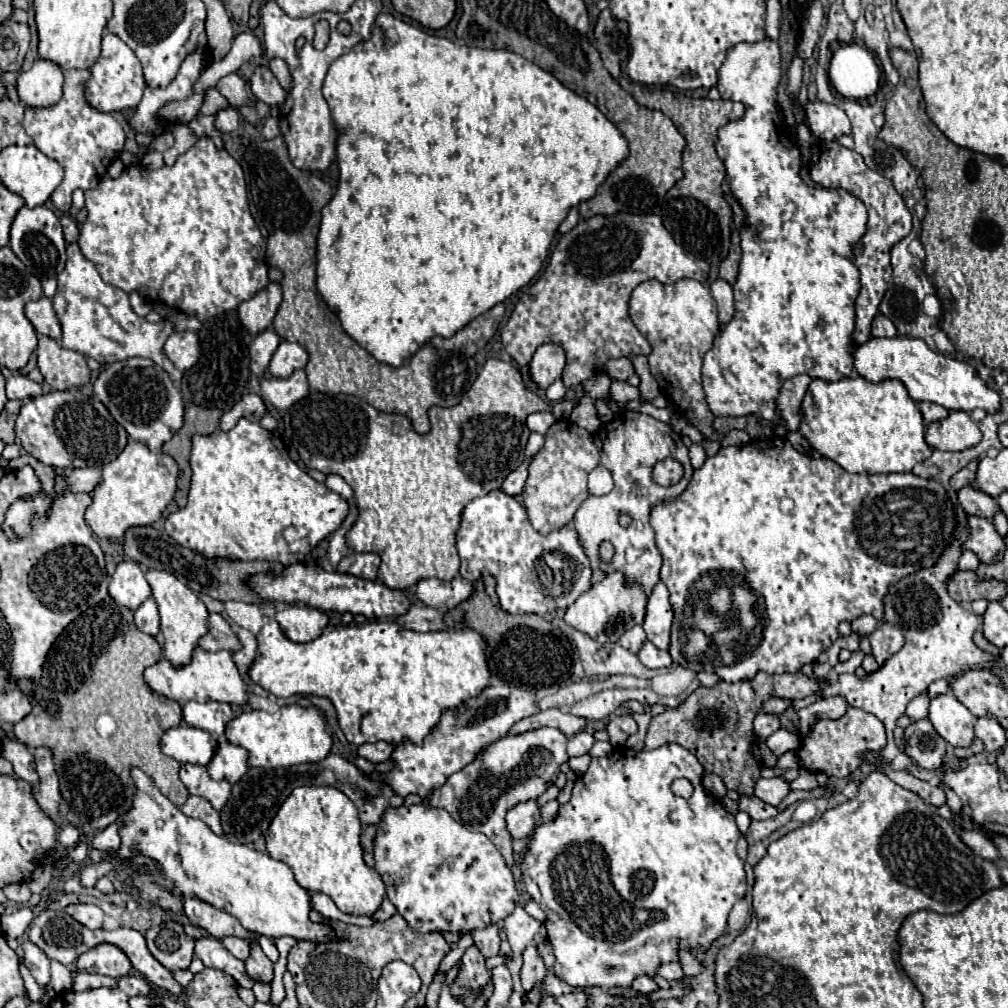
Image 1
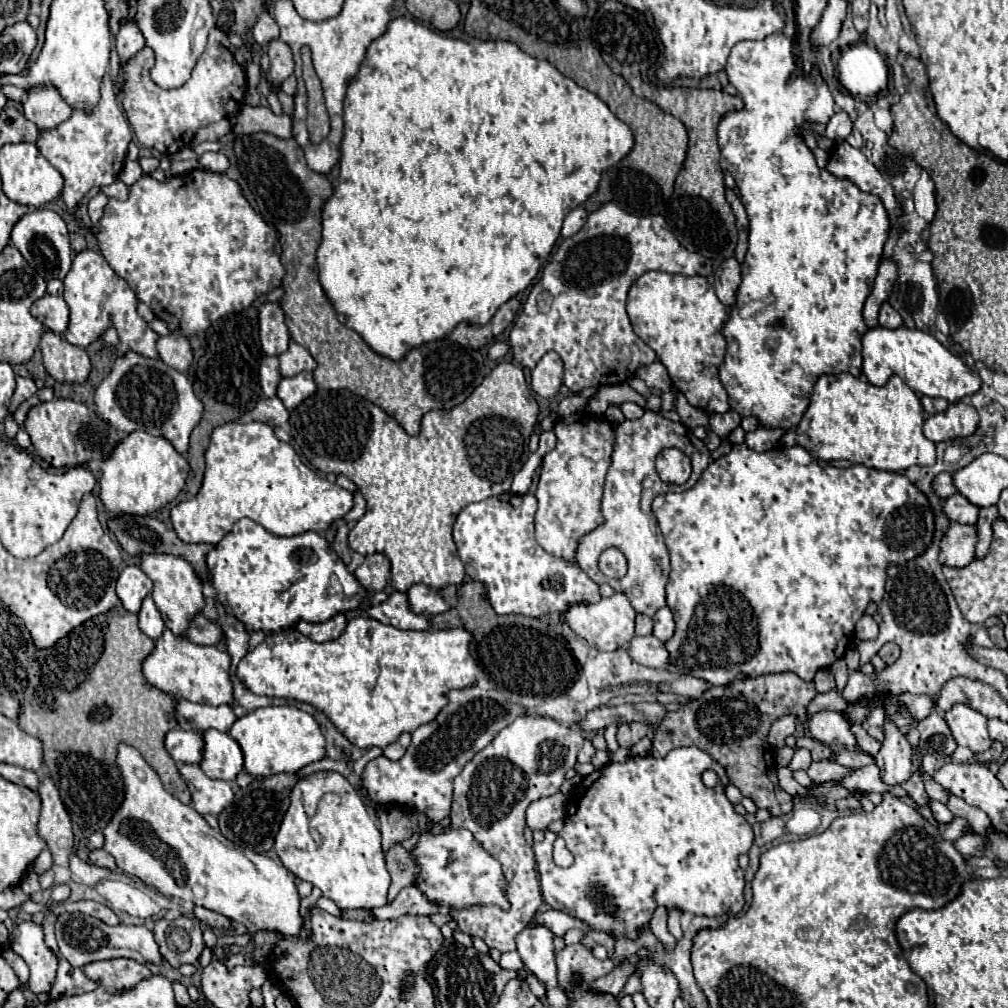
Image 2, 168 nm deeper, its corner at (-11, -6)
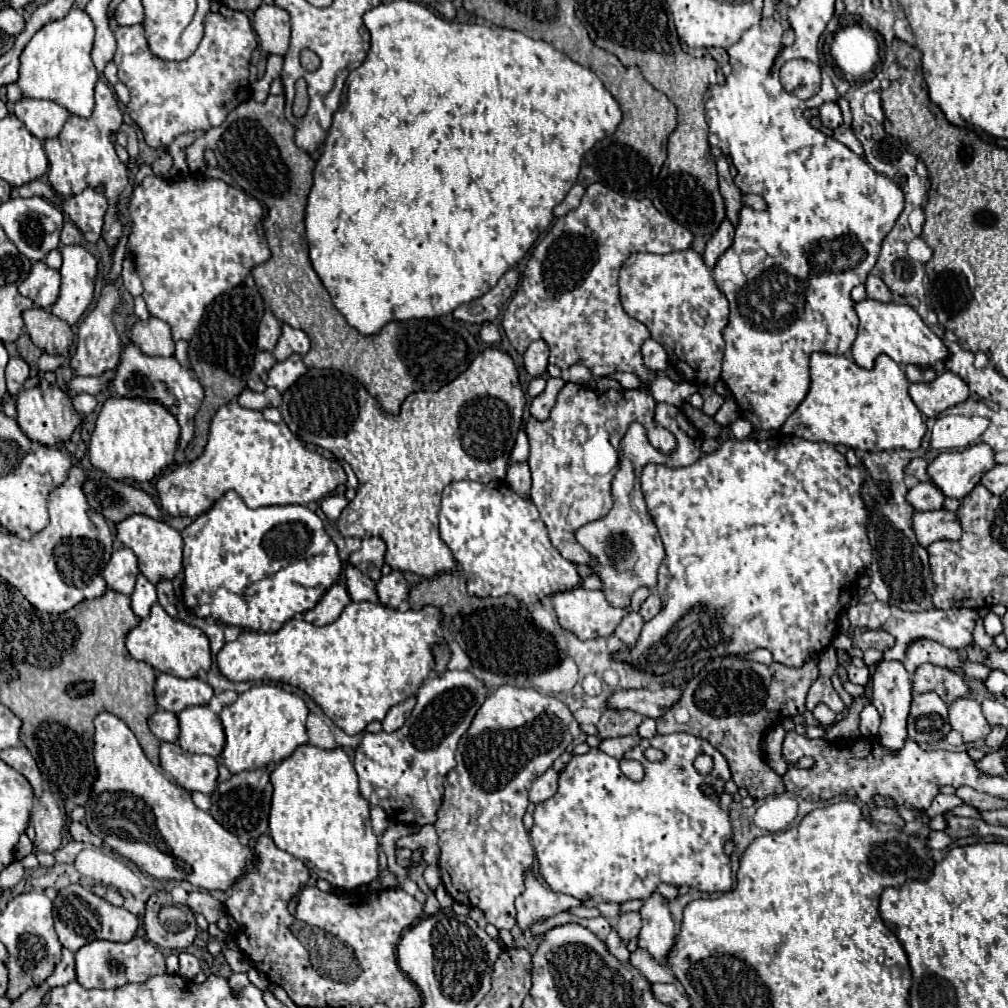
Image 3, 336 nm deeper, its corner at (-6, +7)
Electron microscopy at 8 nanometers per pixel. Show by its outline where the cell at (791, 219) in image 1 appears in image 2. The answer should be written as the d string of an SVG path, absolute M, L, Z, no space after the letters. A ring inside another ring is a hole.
M781 31L769 35L767 39L761 39L761 41L737 43L731 49L725 71L727 71L729 83L737 89L737 97L743 99L745 107L743 107L743 111L733 111L733 113L725 115L719 123L719 129L717 129L719 149L721 149L721 167L725 171L733 173L741 201L743 201L745 211L749 215L749 251L747 251L745 261L741 265L743 281L737 289L737 305L731 311L731 319L723 327L723 335L727 341L727 353L725 353L723 365L719 367L719 379L721 379L721 383L729 395L729 407L735 413L739 413L741 417L751 417L751 415L761 417L771 427L783 427L783 429L797 427L799 419L803 417L803 411L807 409L811 389L813 389L815 381L819 379L819 375L839 375L839 373L851 373L855 377L861 375L861 367L863 367L861 339L869 329L863 321L863 303L871 293L871 283L874 283L877 267L879 267L879 261L883 255L883 245L889 237L889 219L887 219L887 213L883 209L881 199L875 195L859 191L853 183L849 183L845 179L833 177L831 173L827 173L827 169L819 169L811 149L803 143L801 123L803 121L827 123L831 119L831 115L835 113L835 103L833 103L833 97L831 97L827 85L813 85L813 87L793 85L795 69L797 67L795 67L795 59L793 59L793 45Z

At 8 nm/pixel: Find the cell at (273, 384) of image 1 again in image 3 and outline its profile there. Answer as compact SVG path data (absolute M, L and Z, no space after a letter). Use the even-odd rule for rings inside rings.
M292 354L284 362L276 362L268 372L268 386L274 386L278 392L284 392L290 388L302 374L306 372L306 366L302 362L300 354Z

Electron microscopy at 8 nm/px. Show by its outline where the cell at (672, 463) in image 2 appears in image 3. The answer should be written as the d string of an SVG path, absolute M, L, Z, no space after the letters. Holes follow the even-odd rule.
M566 382L556 398L554 408L550 410L550 418L538 422L534 416L530 416L524 422L524 432L530 440L528 466L532 472L532 502L536 504L544 524L548 526L552 544L566 560L574 564L586 564L590 560L588 552L574 540L574 532L580 526L606 516L612 506L612 474L590 476L586 474L582 464L582 444L588 440L590 422L602 422L606 430L612 432L612 438L618 442L618 448L629 425L640 422L646 426L648 438L656 440L656 448L660 448L662 452L672 452L676 440L668 430L654 424L654 406L656 402L646 390L620 388L598 394L596 390L586 388L584 384Z

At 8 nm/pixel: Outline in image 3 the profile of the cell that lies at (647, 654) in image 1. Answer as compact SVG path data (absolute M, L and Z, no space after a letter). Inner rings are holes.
M630 610L630 612L626 614L626 618L618 624L618 628L616 628L614 636L616 636L616 638L620 638L626 646L632 646L632 644L638 640L642 626L644 626L642 616L640 616L638 612L632 612L632 610Z

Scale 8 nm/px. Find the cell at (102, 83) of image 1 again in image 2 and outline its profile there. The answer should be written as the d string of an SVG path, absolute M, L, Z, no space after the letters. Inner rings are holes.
M129 21L123 23L117 37L115 37L115 49L119 55L119 81L121 83L123 83L123 75L121 75L123 65L127 65L131 61L131 57L135 57L143 47L145 47L145 39L139 33L137 25L129 23Z

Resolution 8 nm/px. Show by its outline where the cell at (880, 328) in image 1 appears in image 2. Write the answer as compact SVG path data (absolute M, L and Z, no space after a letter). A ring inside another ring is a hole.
M885 303L879 311L879 325L887 327L887 329L899 329L899 327L903 327L903 319L889 303Z

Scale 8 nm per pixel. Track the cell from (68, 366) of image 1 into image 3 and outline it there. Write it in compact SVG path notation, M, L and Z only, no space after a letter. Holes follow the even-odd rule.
M30 308L22 312L30 340L48 354L64 354L72 344L72 330L60 318L54 318L46 308Z

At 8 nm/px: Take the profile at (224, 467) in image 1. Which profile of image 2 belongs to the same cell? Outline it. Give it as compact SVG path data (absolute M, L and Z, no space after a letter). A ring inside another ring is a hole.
M251 421L251 423L225 423L211 433L209 449L205 451L205 477L199 493L179 503L171 509L171 521L173 529L185 543L209 543L215 545L231 531L231 527L243 519L249 517L251 521L259 523L273 535L301 535L303 531L315 531L321 533L331 527L335 519L343 519L349 509L353 507L353 493L337 487L335 483L327 481L325 477L311 471L307 465L301 463L299 455L289 443L283 443L275 437L273 429L267 423Z

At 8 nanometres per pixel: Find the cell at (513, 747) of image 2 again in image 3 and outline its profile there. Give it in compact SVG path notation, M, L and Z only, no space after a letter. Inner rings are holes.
M504 684L488 694L470 728L458 742L456 768L446 776L444 802L434 824L442 850L438 866L446 892L456 902L484 910L486 920L496 928L510 930L516 924L514 900L524 890L524 872L534 864L534 848L522 824L528 806L528 788L552 766L566 746L578 738L578 734L580 726L564 702L550 694L540 694L534 688Z

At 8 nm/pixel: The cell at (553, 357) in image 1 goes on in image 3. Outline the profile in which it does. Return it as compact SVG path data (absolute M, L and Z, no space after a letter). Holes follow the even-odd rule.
M536 340L528 346L524 354L524 368L530 376L542 376L548 366L548 346L544 340Z

